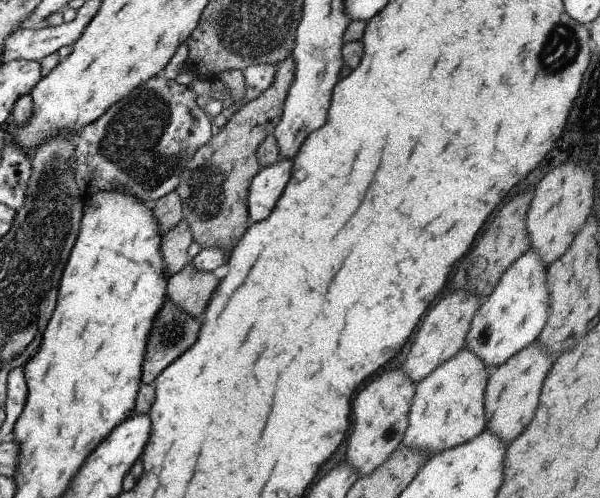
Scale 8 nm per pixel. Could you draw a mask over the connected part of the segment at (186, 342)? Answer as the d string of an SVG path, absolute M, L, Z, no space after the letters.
M168 298L164 301L164 305L160 307L160 311L156 313L150 333L148 333L148 341L146 341L146 351L144 351L144 361L142 361L141 382L149 385L152 380L167 366L180 357L194 341L198 335L198 327L200 323L190 317L188 313L184 313L180 307L176 307Z

